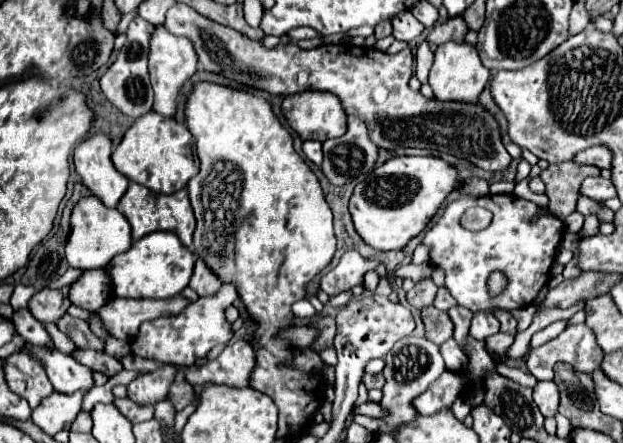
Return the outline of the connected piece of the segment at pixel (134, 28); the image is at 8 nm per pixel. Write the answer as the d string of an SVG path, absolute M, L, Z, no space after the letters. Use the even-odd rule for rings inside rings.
M137 17L129 29L127 29L127 43L123 45L123 49L119 51L115 63L105 71L105 75L101 77L101 91L105 93L105 97L125 115L137 119L145 113L151 111L153 107L153 87L149 83L149 43L151 43L151 35L153 35L155 27L151 23L147 23L145 19Z

